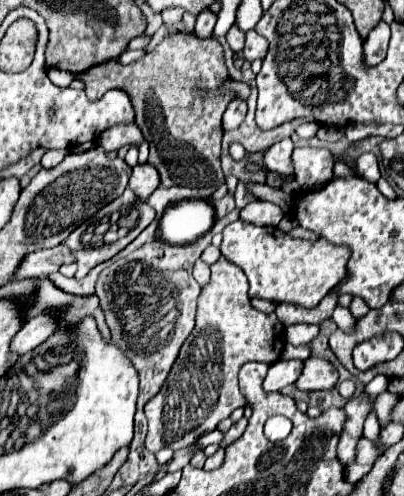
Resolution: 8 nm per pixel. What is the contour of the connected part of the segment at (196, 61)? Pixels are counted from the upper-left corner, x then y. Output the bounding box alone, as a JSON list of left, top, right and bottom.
[78,32,234,188]

